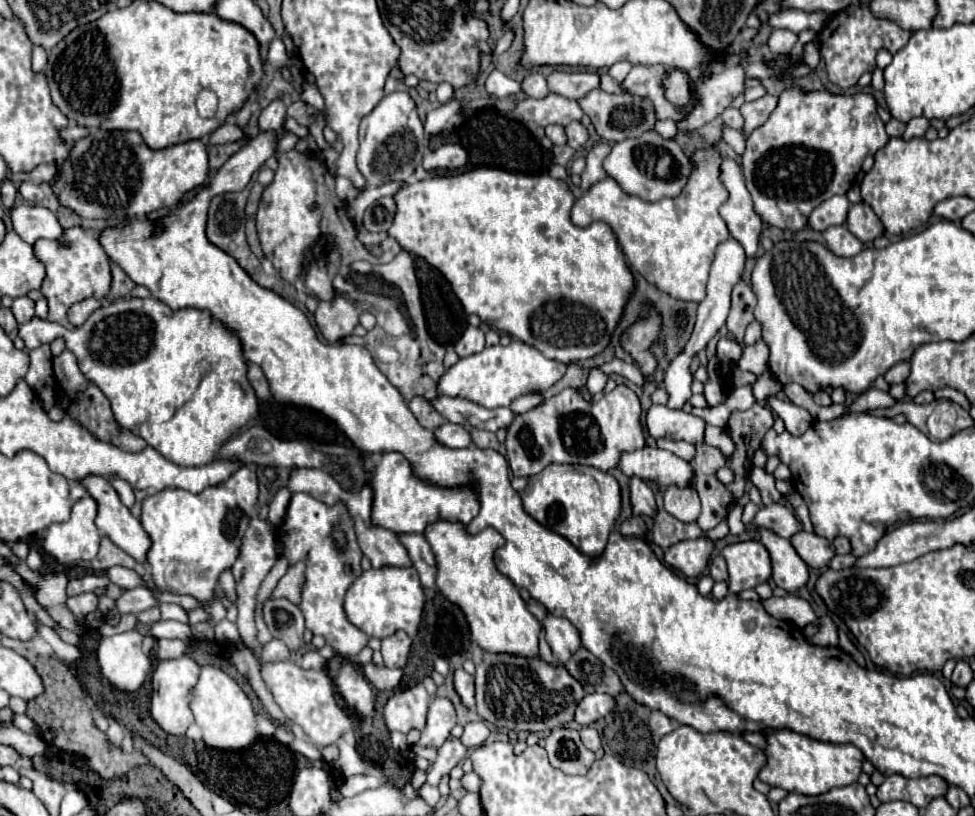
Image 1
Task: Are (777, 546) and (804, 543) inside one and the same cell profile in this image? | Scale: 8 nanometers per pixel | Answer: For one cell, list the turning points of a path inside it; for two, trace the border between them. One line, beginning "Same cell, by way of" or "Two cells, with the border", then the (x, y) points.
Two cells, with the border (789, 539), (795, 551), (810, 568)

